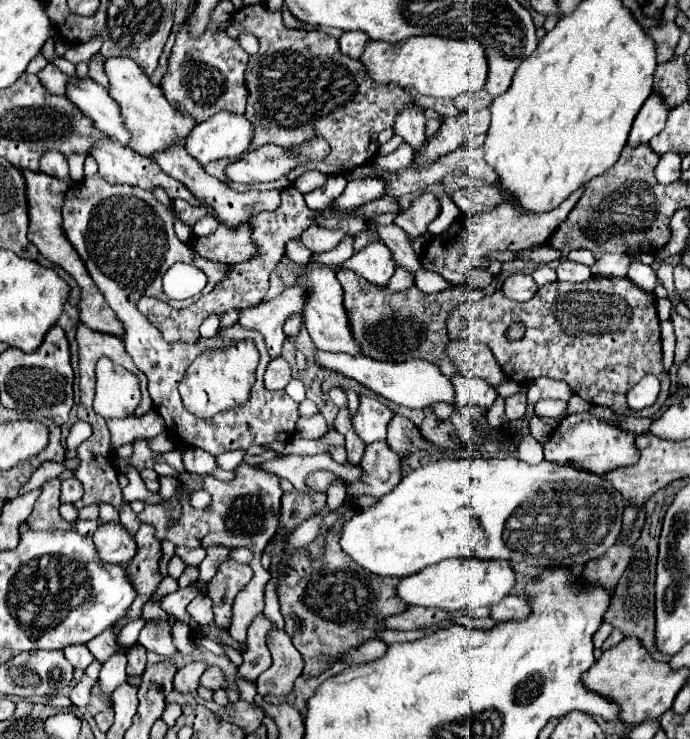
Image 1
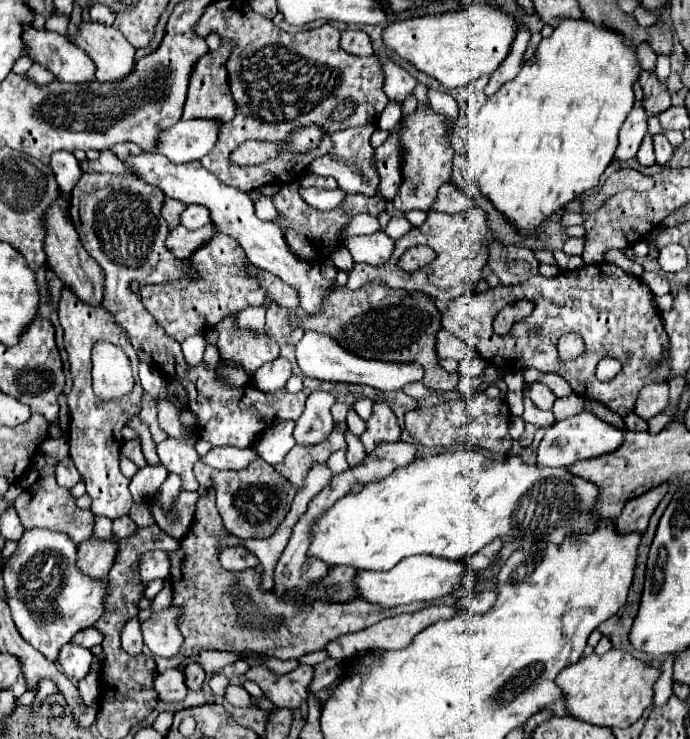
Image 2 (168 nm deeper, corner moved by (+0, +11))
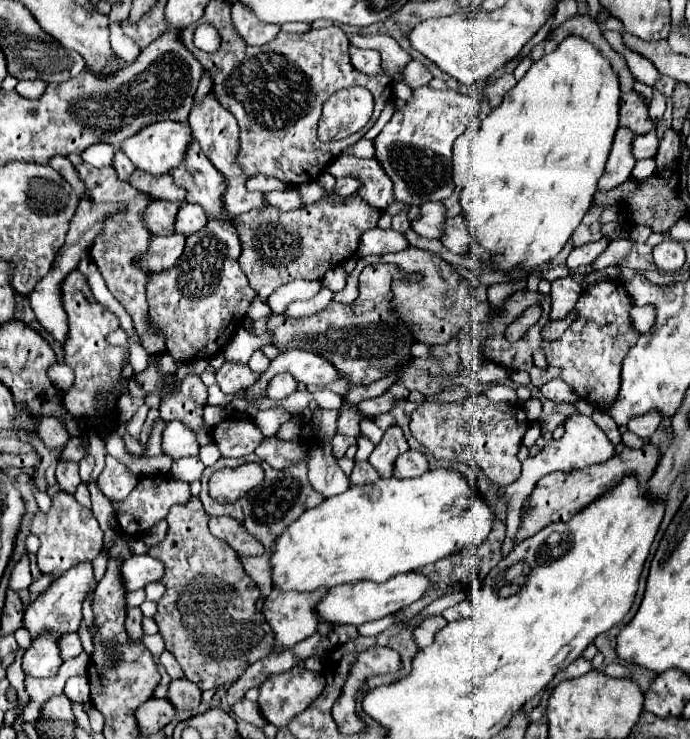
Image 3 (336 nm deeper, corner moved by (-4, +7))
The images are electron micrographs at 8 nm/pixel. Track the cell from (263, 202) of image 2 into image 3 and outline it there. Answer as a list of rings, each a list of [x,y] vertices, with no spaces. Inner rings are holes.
[[[209,93],[199,105],[193,105],[191,115],[189,115],[189,125],[191,125],[193,137],[199,141],[201,149],[203,149],[205,157],[211,159],[215,169],[219,169],[219,173],[227,181],[227,193],[223,193],[223,203],[227,205],[227,211],[231,213],[231,217],[237,217],[239,213],[263,207],[265,205],[263,195],[261,193],[247,193],[247,189],[245,189],[247,175],[243,173],[243,169],[239,169],[239,161],[237,161],[239,125],[237,125],[237,119],[223,105],[219,105],[215,95]]]

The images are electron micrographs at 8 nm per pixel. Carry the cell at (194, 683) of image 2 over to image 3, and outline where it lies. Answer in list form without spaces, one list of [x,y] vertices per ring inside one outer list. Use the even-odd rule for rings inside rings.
[[[177,679],[177,681],[169,683],[167,701],[171,701],[171,705],[175,705],[177,711],[195,709],[201,703],[201,691],[195,683],[191,683],[187,679]]]

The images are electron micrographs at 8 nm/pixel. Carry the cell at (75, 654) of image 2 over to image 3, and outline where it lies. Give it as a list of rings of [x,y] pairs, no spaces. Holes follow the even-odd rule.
[[[85,675],[71,677],[71,679],[65,683],[63,695],[65,695],[67,699],[71,699],[73,703],[87,703],[87,701],[89,701],[89,679],[87,679]]]

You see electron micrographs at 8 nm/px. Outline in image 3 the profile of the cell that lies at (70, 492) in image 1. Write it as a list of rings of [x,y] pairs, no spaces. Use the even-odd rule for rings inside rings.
[[[61,461],[61,463],[57,465],[55,477],[57,477],[57,485],[61,487],[61,491],[73,495],[75,489],[77,489],[77,485],[81,483],[81,479],[79,479],[79,465],[77,465],[77,463]]]

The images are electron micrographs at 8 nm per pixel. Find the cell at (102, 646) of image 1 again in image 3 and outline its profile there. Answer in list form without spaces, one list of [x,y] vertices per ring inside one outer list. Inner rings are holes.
[[[65,633],[65,635],[59,639],[59,651],[61,651],[61,657],[63,657],[63,659],[77,657],[77,655],[83,651],[81,641],[79,641],[79,635],[77,635],[77,633]]]

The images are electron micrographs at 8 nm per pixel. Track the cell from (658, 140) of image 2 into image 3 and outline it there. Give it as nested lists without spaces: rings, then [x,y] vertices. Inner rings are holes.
[[[655,131],[645,133],[645,135],[637,135],[635,141],[633,141],[633,157],[637,161],[647,159],[647,157],[655,157],[657,149],[659,149],[659,143],[657,143]]]

